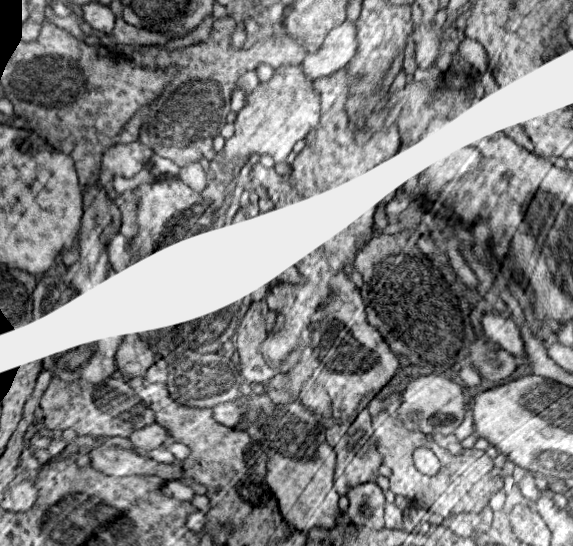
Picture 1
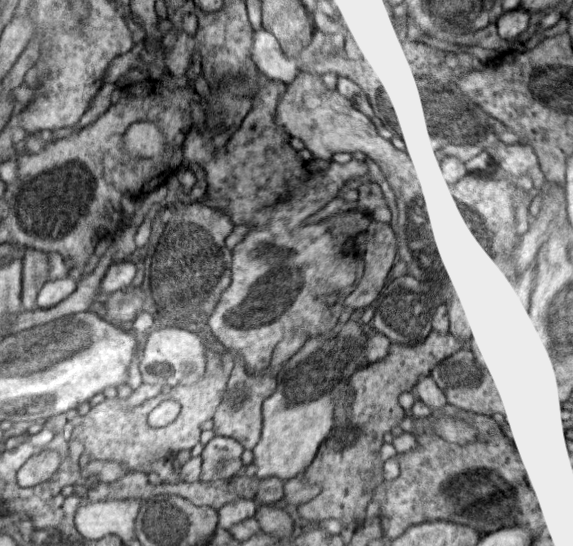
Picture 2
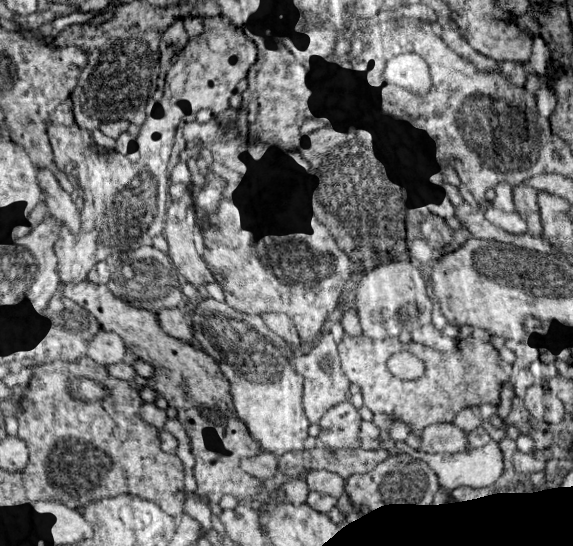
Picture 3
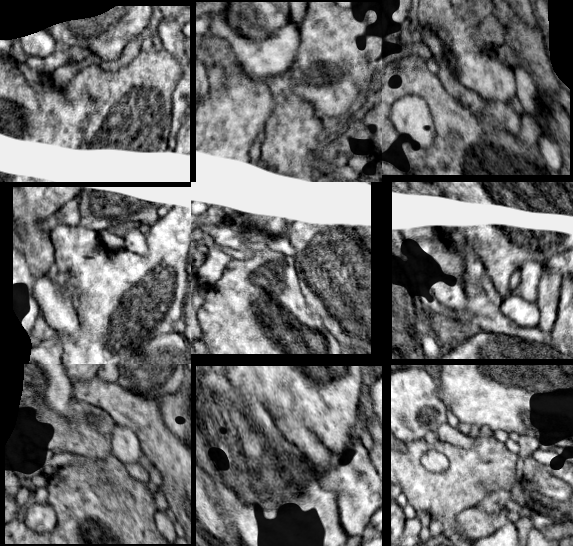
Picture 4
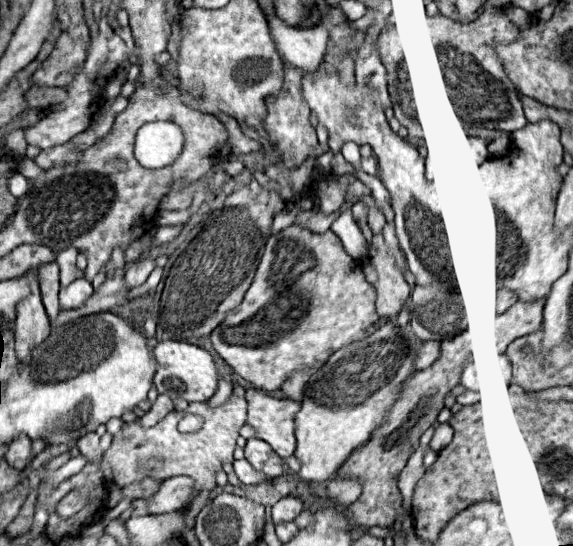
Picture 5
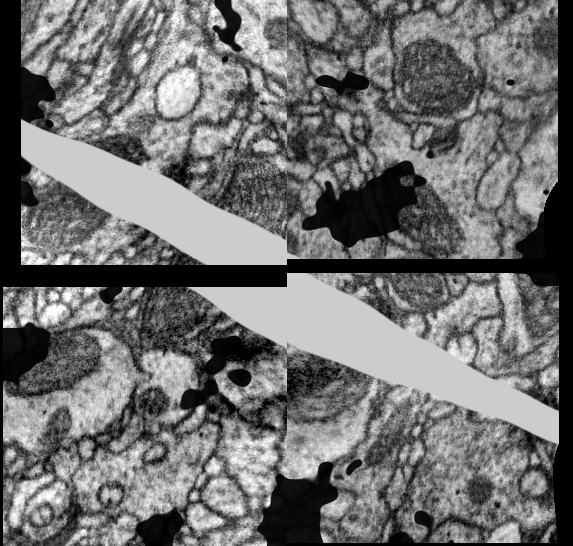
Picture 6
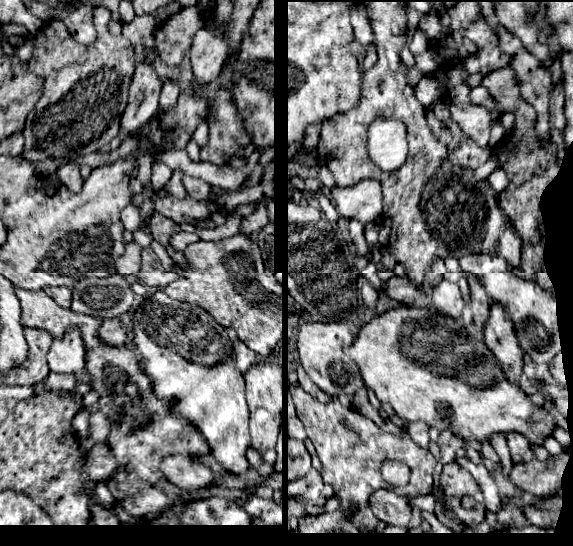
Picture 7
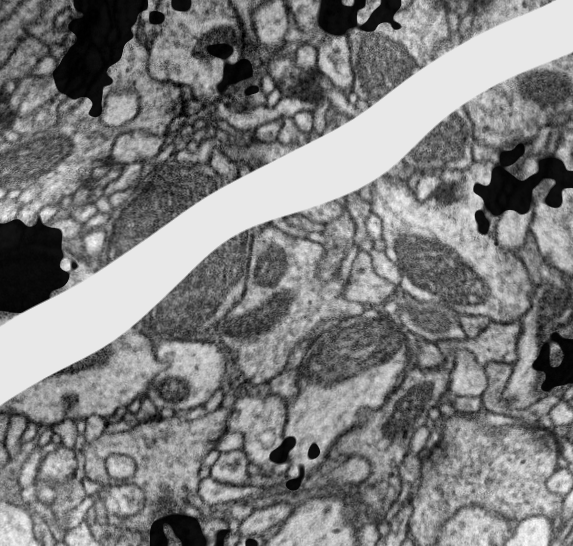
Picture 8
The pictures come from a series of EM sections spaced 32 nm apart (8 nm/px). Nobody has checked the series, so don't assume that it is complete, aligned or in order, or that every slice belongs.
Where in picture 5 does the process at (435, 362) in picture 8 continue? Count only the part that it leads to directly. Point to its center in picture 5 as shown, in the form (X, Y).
(429, 352)

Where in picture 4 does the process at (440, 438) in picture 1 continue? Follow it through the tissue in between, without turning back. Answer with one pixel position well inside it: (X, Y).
(446, 434)

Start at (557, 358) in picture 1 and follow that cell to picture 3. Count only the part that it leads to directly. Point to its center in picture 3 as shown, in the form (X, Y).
(513, 224)

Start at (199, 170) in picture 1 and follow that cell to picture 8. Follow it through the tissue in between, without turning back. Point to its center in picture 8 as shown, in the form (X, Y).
(431, 181)

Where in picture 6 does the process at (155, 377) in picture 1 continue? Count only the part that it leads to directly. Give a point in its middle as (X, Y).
(456, 283)

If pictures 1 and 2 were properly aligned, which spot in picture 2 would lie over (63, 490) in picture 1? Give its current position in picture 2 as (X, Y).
(499, 467)

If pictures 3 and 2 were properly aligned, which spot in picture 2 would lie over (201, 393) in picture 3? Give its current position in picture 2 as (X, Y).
(362, 412)

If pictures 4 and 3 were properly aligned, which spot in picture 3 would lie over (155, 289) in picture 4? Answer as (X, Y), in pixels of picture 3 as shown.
(141, 198)

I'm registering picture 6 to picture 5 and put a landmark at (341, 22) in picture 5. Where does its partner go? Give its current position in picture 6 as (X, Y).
(355, 4)

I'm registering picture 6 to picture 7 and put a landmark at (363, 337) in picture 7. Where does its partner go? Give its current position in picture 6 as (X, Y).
(131, 358)

